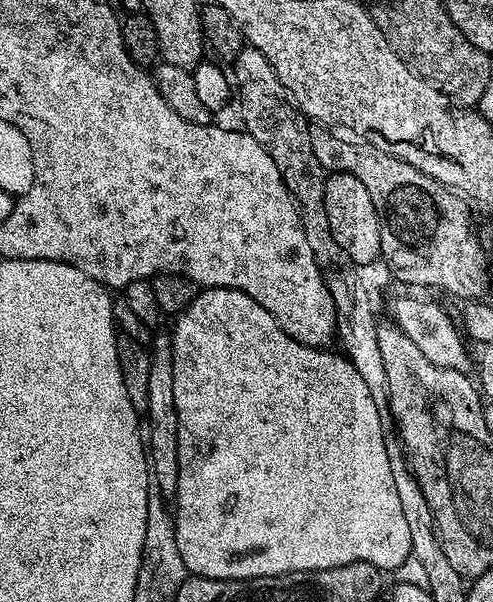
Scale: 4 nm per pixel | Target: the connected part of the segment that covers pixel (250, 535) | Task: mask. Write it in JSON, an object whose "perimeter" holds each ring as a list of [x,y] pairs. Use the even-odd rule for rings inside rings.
{"perimeter":[[[222,286],[205,288],[200,291],[192,304],[182,314],[176,315],[177,327],[171,330],[173,340],[173,367],[175,368],[175,412],[179,412],[179,480],[177,481],[177,493],[175,503],[175,521],[173,527],[177,533],[179,544],[179,556],[183,556],[183,564],[190,575],[199,578],[228,578],[230,580],[244,580],[246,578],[274,578],[280,574],[302,574],[308,570],[326,570],[327,568],[339,568],[343,564],[355,564],[366,562],[377,567],[382,572],[392,572],[403,564],[413,553],[411,548],[411,532],[407,528],[407,520],[403,517],[403,508],[399,504],[399,495],[395,492],[395,476],[391,476],[391,460],[387,460],[387,444],[385,436],[386,427],[379,420],[379,408],[375,408],[375,400],[371,400],[371,392],[367,392],[367,384],[363,384],[363,376],[355,372],[355,364],[351,364],[344,353],[332,354],[332,349],[304,346],[296,342],[255,300],[251,300],[241,290],[228,290]]]}

